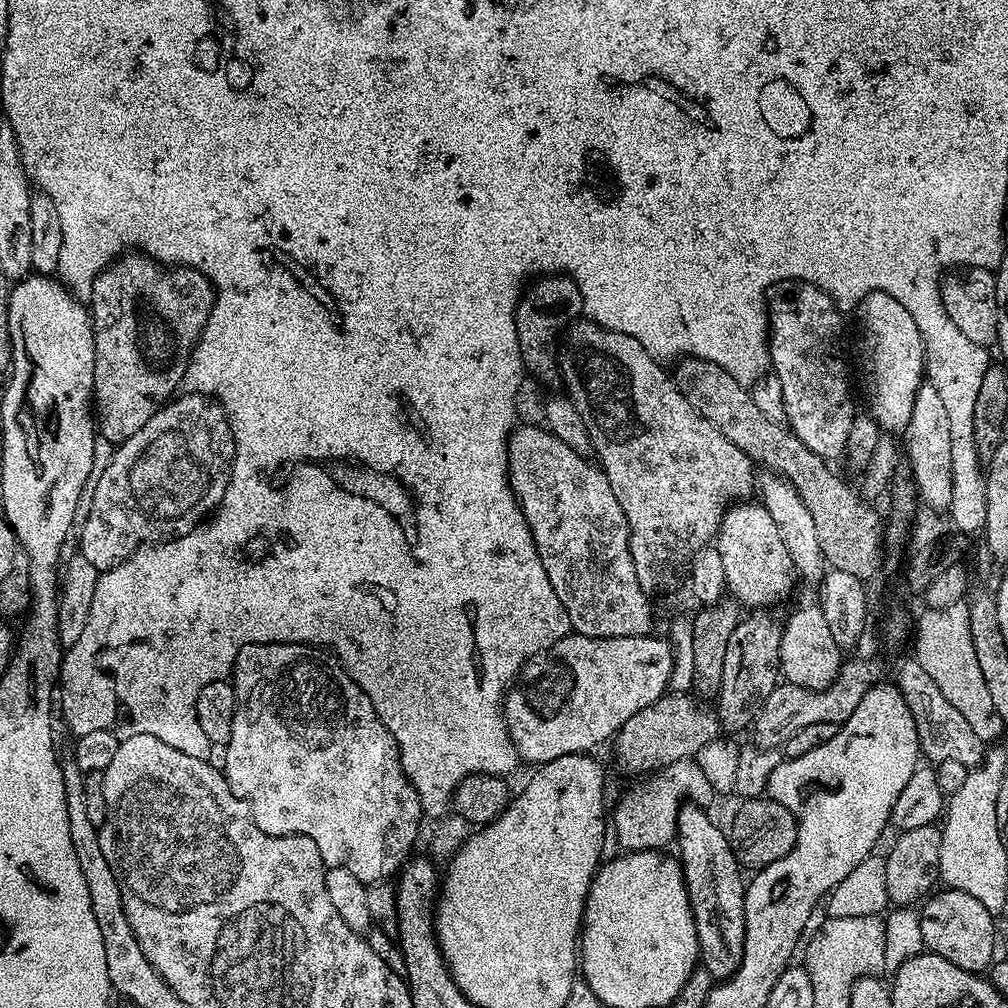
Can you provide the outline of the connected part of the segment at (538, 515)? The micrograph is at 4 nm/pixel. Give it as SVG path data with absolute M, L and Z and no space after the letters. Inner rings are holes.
M521 423L513 427L508 438L508 485L516 495L520 504L520 513L526 518L530 534L534 538L534 546L538 550L538 558L542 558L542 570L546 570L546 578L550 578L550 586L554 586L554 594L558 594L558 602L562 602L567 623L573 633L582 636L593 636L609 640L623 636L647 636L652 628L652 604L649 593L638 586L638 574L634 574L634 562L630 558L630 542L628 541L628 523L622 514L622 506L618 506L618 498L614 498L614 490L610 490L610 482L604 477L603 471L587 456L579 456L566 442L543 426L535 428L532 424Z

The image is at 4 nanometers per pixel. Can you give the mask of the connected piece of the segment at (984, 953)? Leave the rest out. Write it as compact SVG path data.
M953 888L943 891L929 895L923 901L924 909L919 909L923 947L936 956L946 958L946 962L954 962L954 966L962 970L983 973L997 955L996 924L992 921L995 920L994 914L971 894Z

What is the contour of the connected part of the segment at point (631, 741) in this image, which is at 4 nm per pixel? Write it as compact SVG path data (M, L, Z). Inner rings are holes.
M665 694L658 702L646 706L646 710L638 710L630 722L626 722L614 737L616 744L616 760L628 772L655 773L659 769L664 769L668 765L678 762L680 759L693 759L704 746L714 743L721 735L720 717L715 711L712 712L699 699L688 694Z

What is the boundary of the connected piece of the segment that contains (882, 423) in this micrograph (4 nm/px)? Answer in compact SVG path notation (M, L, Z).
M871 292L860 301L854 315L860 319L860 352L864 355L864 368L868 373L864 376L864 384L868 387L868 408L873 420L879 428L888 434L900 434L910 422L910 410L914 410L914 398L925 379L924 343L914 318L910 318L910 310L898 302L898 298L890 298L885 292Z

